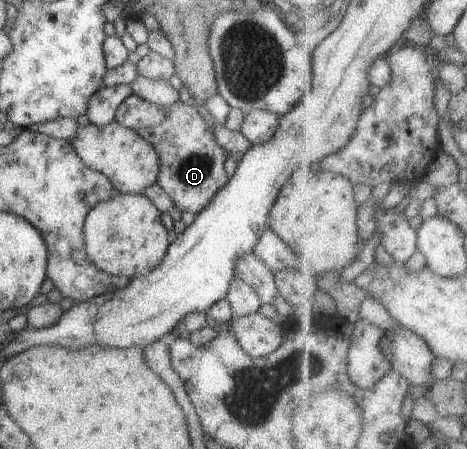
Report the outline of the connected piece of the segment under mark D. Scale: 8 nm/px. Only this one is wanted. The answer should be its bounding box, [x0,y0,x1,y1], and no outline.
[115,94,230,215]

